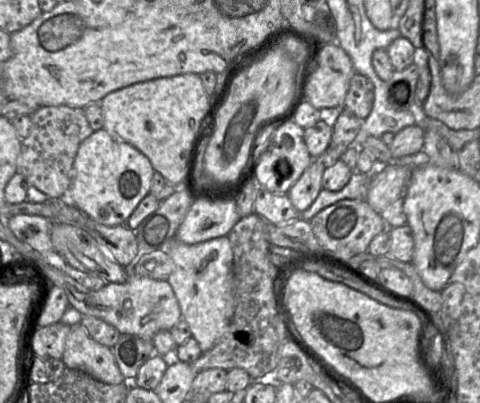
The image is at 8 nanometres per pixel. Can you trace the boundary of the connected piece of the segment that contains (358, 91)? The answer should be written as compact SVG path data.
M355 73L341 110L348 110L360 119L365 119L371 112L374 101L374 86L365 76Z

